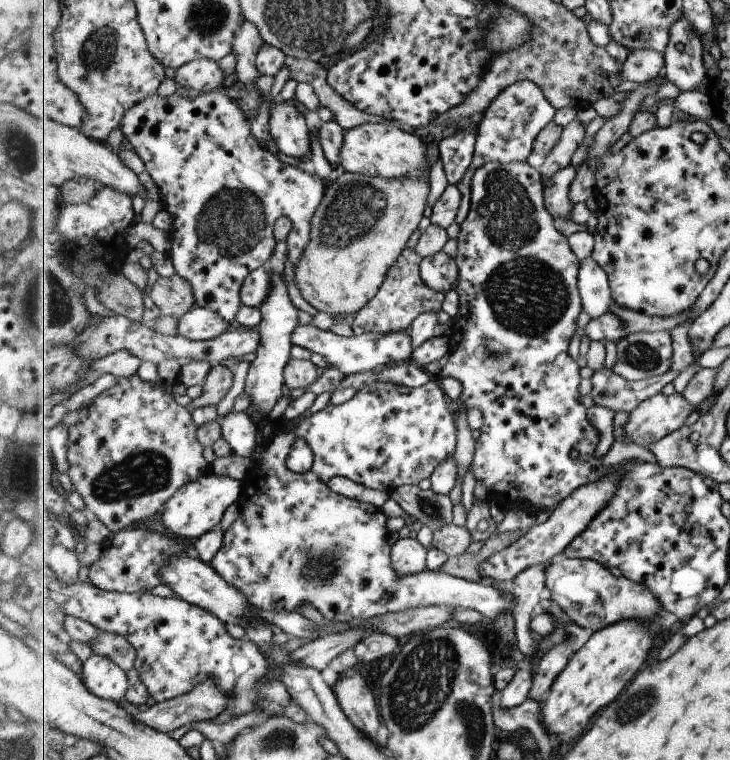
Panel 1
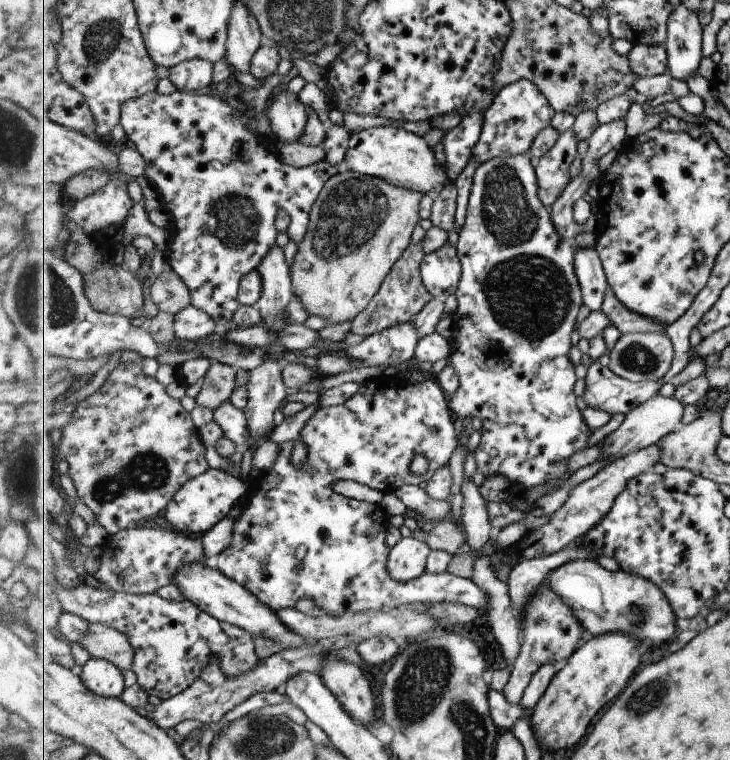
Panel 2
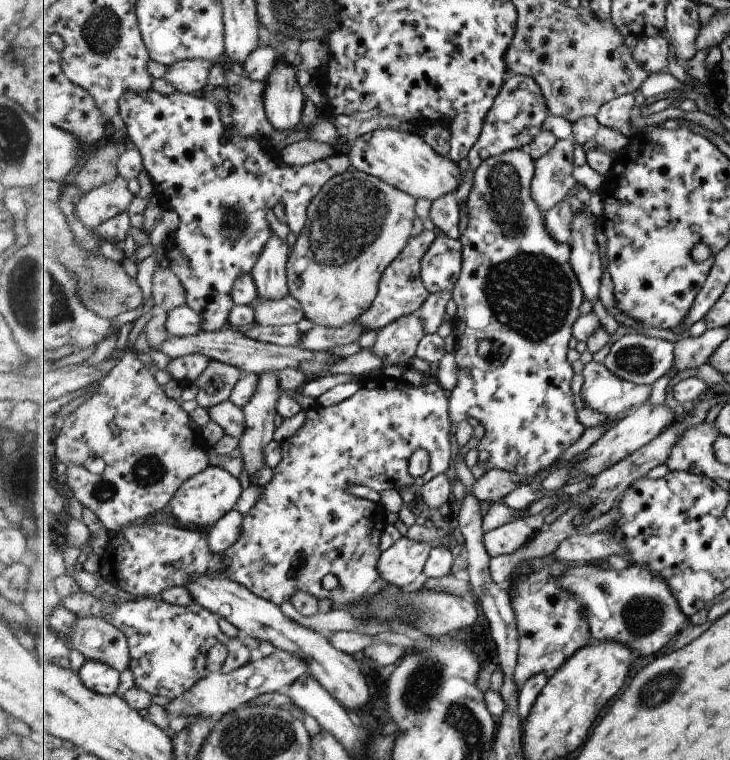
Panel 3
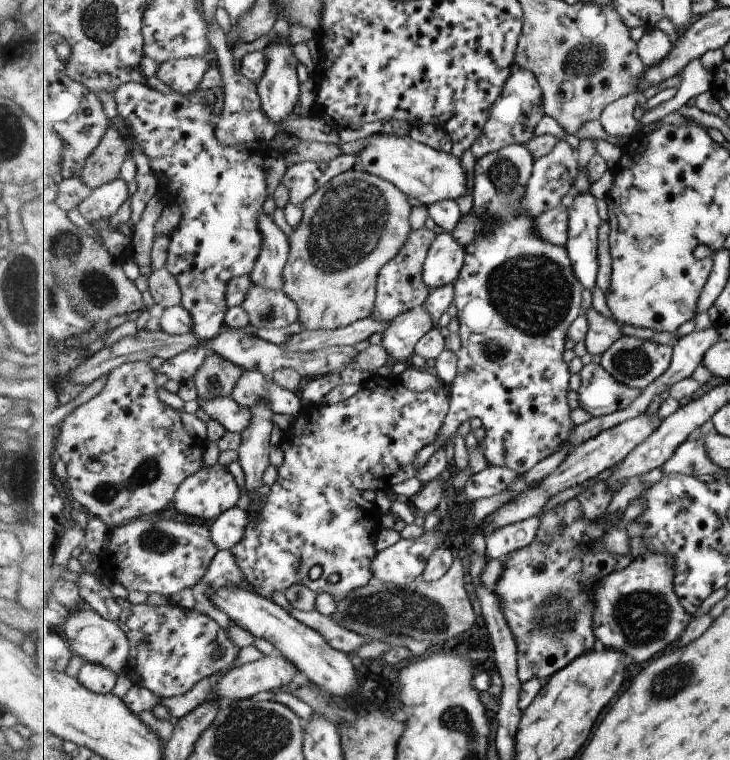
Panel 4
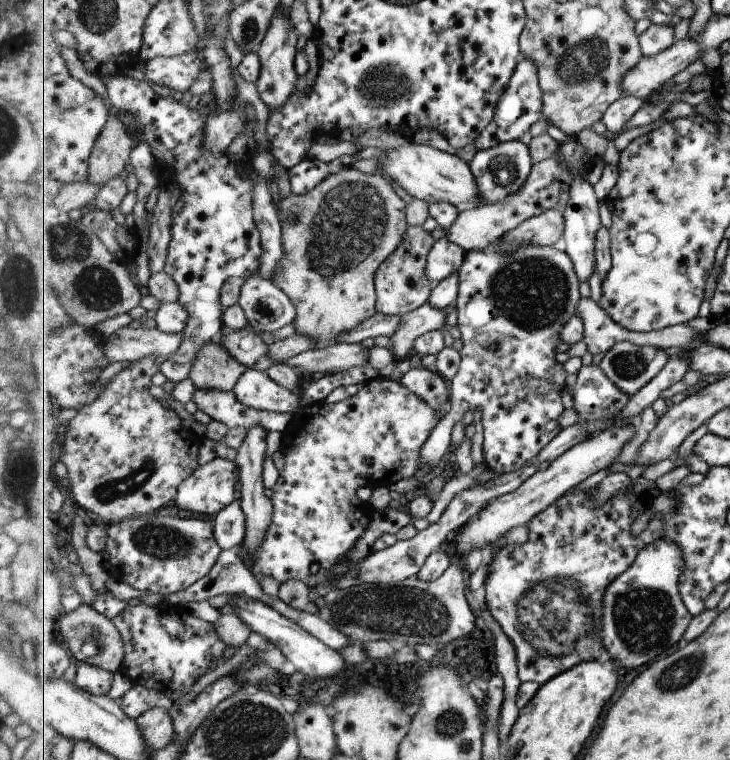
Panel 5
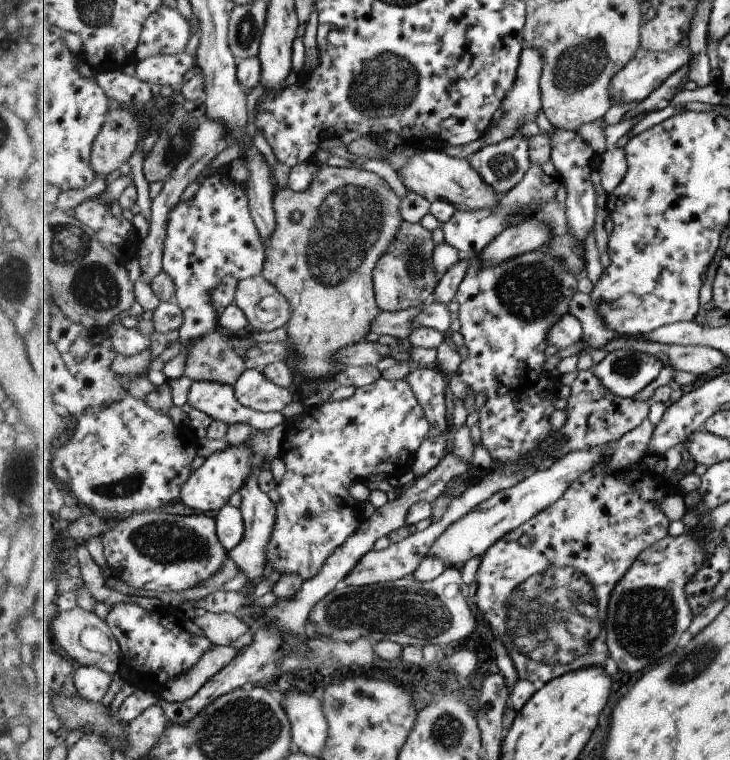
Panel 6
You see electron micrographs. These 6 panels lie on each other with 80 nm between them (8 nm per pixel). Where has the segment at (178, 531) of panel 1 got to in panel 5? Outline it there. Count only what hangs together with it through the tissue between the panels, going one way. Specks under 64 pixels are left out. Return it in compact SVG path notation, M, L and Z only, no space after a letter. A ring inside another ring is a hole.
M215 456L181 483L175 504L199 514L219 514L235 501L240 469L235 460Z

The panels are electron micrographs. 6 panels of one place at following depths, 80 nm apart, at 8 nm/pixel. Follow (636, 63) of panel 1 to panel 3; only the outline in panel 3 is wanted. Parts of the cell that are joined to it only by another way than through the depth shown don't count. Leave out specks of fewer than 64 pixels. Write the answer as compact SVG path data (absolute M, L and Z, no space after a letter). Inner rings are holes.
M663 35L641 38L634 48L634 57L650 75L667 70L671 46Z

